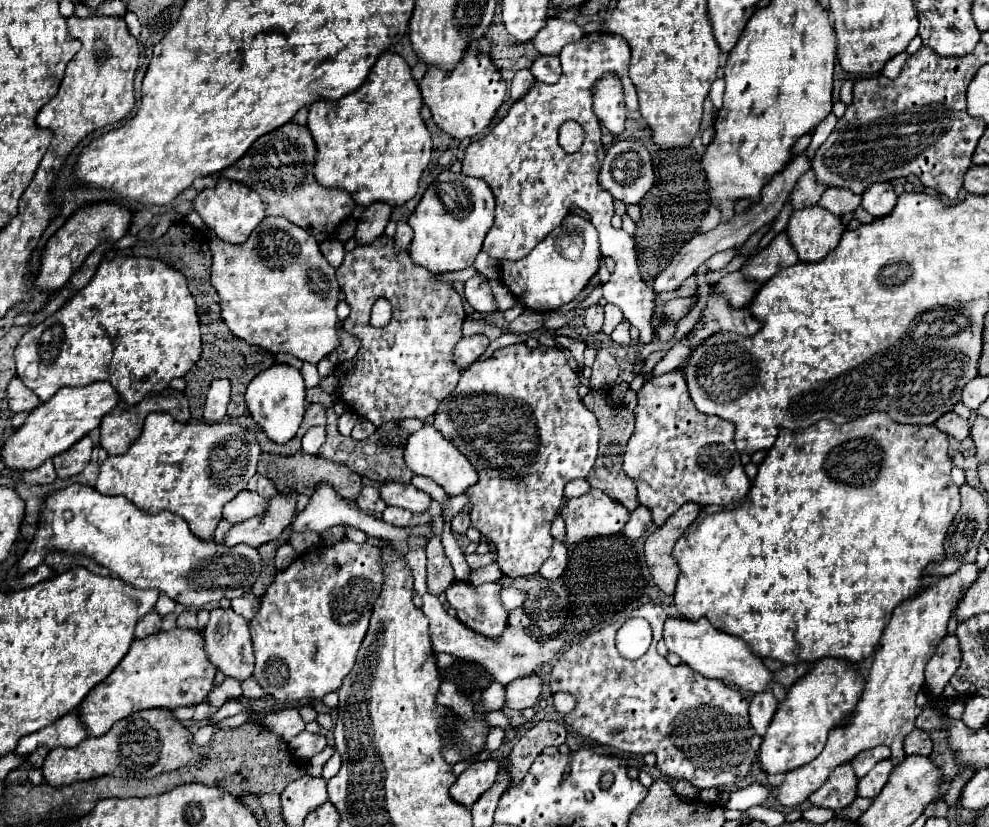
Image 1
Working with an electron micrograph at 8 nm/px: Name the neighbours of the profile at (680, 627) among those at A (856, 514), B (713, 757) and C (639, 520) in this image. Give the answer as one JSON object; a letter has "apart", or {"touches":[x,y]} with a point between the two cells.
{"A":{"touches":[725,633]},"B":{"touches":[710,677]},"C":"apart"}

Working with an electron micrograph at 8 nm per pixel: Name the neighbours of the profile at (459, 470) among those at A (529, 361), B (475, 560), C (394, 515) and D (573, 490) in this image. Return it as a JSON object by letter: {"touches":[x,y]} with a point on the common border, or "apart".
{"A":{"touches":[460,451]},"B":"apart","C":"apart","D":"apart"}

